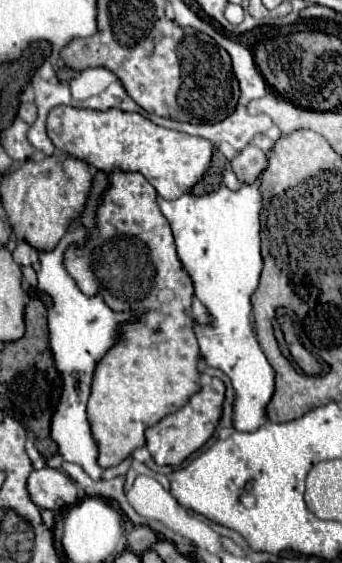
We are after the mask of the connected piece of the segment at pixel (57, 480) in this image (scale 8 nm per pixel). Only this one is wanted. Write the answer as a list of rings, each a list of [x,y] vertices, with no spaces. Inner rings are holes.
[[[45,467],[41,471],[33,471],[27,479],[27,491],[31,501],[39,509],[61,511],[63,507],[77,501],[77,485],[63,471]]]

